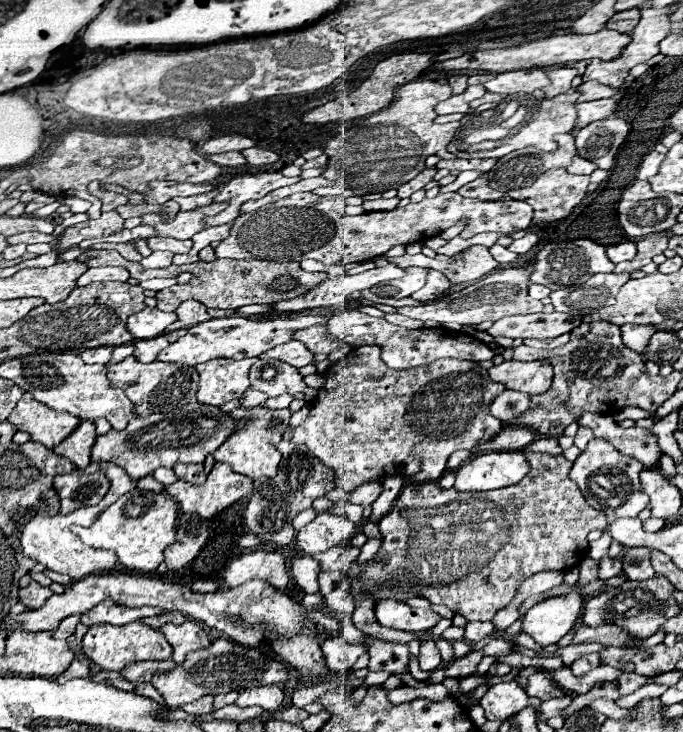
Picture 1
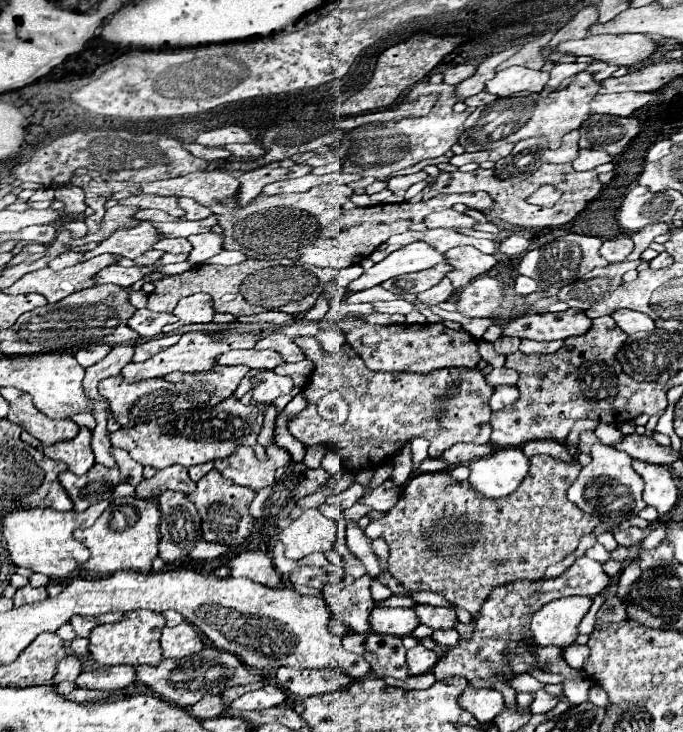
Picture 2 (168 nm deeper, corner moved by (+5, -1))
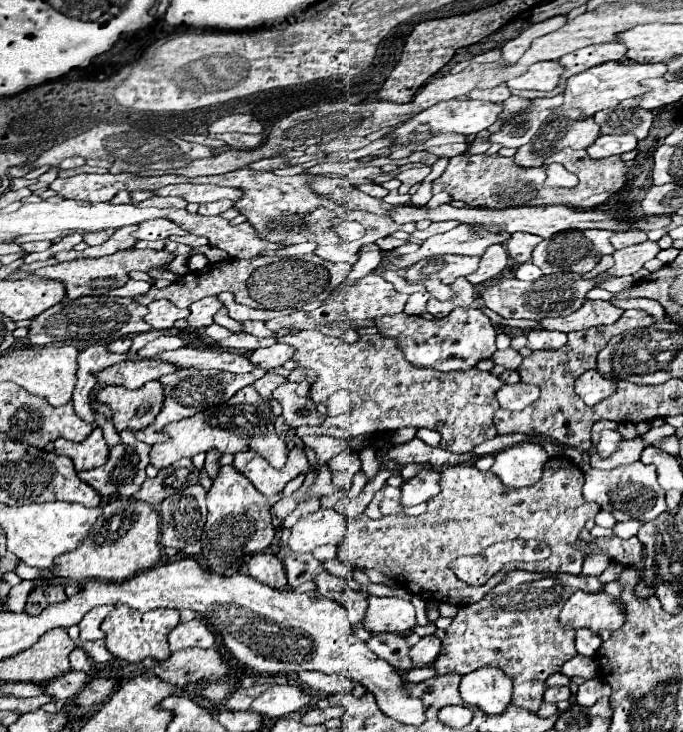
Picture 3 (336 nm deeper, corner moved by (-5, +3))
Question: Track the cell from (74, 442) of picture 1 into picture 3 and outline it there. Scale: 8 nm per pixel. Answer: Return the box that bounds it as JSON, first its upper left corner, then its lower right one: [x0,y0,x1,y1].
[55,427,109,471]

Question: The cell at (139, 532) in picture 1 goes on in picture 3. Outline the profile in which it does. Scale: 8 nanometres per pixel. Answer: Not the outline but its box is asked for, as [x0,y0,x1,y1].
[53,497,161,581]

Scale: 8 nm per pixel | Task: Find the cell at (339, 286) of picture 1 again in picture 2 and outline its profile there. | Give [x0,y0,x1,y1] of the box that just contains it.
[347,241,445,291]

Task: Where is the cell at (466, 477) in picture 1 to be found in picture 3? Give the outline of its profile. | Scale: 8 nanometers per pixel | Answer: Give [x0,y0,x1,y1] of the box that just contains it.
[491,441,549,487]

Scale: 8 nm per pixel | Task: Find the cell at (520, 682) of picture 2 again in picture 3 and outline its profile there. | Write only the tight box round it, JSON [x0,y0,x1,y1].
[559,655,599,679]

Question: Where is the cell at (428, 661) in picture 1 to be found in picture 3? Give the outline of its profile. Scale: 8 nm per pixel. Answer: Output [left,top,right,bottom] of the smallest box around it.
[411,635,441,667]

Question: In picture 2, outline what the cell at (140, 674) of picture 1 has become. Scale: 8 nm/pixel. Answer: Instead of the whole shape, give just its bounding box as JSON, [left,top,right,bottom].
[73,665,135,691]

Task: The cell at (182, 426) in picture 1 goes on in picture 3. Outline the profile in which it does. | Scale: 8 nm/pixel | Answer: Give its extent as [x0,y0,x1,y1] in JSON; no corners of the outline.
[149,387,287,469]

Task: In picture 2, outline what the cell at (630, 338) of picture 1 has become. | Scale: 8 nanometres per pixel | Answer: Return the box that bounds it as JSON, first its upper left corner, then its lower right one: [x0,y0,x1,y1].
[611,309,655,335]

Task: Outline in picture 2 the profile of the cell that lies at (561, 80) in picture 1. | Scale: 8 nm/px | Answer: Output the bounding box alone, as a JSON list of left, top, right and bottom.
[549,63,587,89]

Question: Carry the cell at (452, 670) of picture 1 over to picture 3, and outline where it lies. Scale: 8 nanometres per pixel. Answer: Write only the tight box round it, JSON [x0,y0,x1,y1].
[433,571,603,713]

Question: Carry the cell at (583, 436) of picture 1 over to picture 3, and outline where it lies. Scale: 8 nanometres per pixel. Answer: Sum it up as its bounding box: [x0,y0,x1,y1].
[595,429,621,457]

